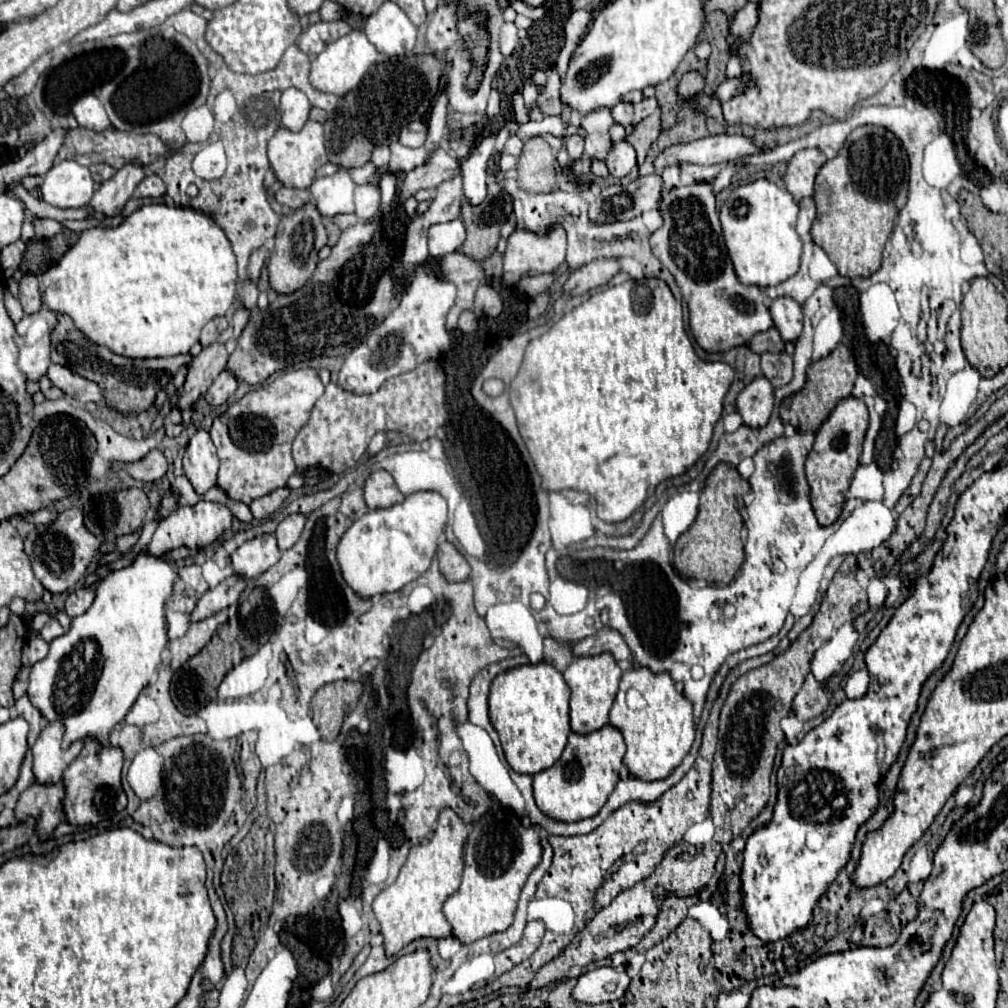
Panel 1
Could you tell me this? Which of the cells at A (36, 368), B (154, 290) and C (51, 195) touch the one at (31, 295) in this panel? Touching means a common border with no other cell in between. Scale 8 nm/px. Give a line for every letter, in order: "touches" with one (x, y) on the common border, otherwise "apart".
A: touches (34, 312)
B: touches (41, 290)
C: apart

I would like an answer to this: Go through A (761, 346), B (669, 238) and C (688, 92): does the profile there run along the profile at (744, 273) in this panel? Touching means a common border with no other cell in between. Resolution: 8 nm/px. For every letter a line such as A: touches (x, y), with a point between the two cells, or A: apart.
A: apart
B: touches (730, 257)
C: apart

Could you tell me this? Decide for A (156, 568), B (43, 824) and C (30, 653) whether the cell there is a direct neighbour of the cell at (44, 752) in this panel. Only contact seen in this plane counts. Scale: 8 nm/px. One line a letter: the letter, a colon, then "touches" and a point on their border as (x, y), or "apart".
A: touches (63, 734)
B: touches (47, 785)
C: apart

